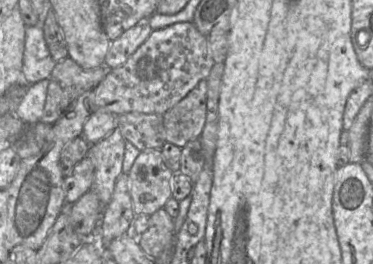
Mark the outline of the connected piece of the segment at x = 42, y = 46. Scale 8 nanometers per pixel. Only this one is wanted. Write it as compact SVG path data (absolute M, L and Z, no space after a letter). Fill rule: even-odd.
M27 26L23 55L23 79L28 84L49 79L56 62L47 47L41 27Z

